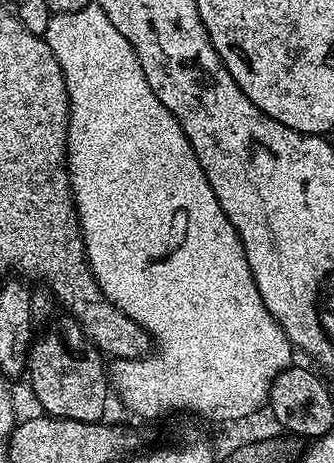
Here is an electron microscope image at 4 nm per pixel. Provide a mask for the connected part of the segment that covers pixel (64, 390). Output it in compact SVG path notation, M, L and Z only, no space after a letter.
M60 315L60 320L55 320L43 333L34 337L31 352L27 355L26 379L31 379L31 392L35 395L35 400L40 404L42 411L48 416L57 418L69 418L70 420L81 420L88 415L87 408L79 401L79 395L83 388L91 396L95 396L95 405L92 406L90 415L99 418L107 408L107 392L109 396L109 372L103 363L105 357L85 334L85 330L79 325L79 321L72 320L70 316Z

